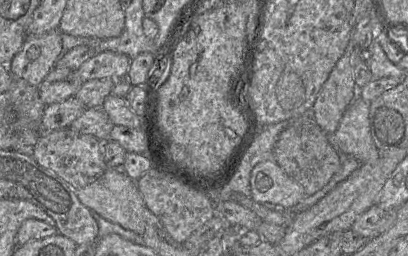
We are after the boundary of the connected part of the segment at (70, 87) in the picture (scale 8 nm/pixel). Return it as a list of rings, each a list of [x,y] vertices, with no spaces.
[[[53,67],[38,86],[38,92],[41,100],[47,106],[75,96],[83,83],[77,71],[66,67]]]

